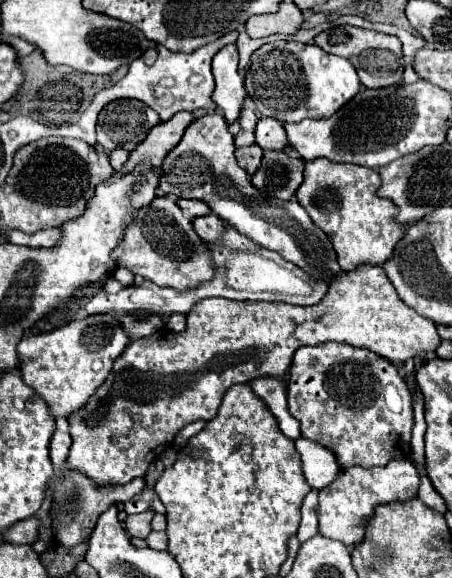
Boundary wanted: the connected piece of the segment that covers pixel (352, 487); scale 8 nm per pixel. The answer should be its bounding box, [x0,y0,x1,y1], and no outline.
[319,460,419,548]

